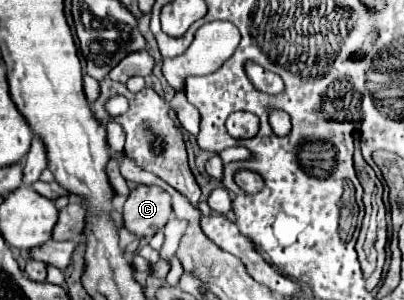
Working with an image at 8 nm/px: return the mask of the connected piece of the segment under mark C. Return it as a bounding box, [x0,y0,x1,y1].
[123,186,171,238]

